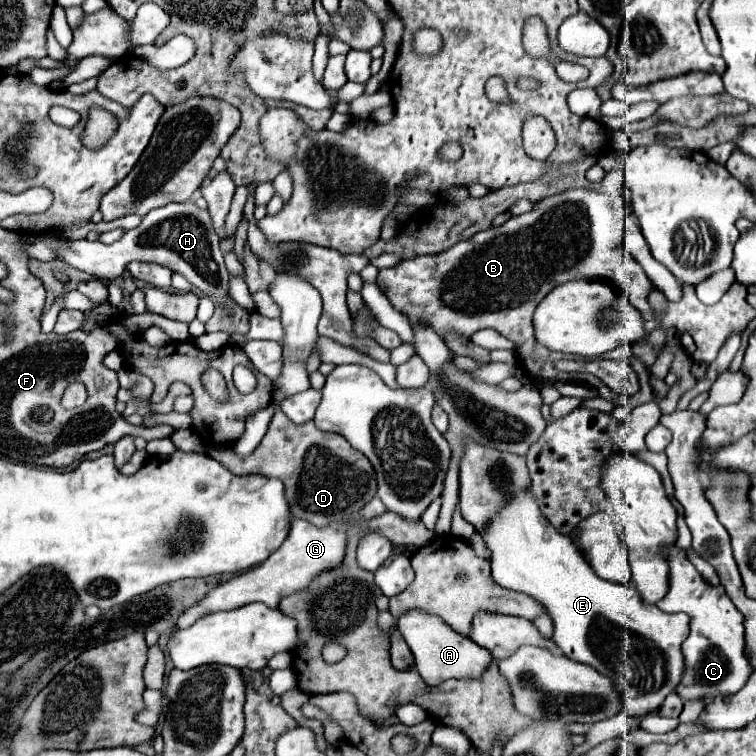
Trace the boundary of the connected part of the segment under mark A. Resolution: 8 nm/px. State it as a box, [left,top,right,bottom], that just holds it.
[398,609,492,685]

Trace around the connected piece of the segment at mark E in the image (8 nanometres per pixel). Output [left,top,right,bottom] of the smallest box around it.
[482,491,690,717]

